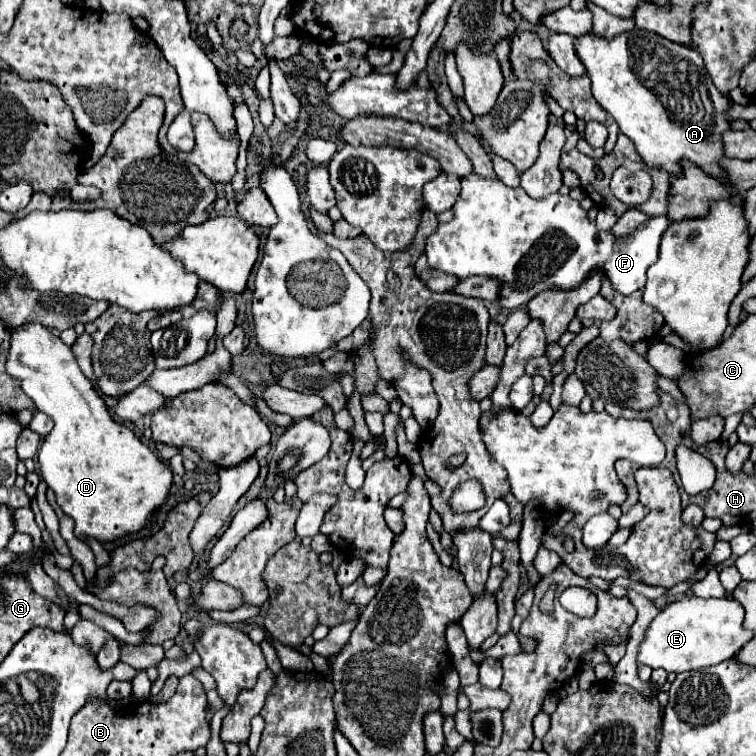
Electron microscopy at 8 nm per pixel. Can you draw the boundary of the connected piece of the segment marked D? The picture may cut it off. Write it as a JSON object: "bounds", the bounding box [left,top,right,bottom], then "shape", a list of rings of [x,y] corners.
{"bounds":[6,323,174,543],"shape":[[[26,323],[10,333],[6,373],[20,379],[22,391],[34,401],[36,409],[54,421],[54,429],[42,441],[38,463],[42,479],[56,493],[56,503],[68,517],[74,519],[74,535],[82,541],[92,537],[102,543],[110,543],[130,533],[148,529],[154,523],[156,511],[164,505],[170,493],[174,483],[172,469],[162,463],[130,429],[112,419],[102,397],[96,395],[94,385],[80,371],[72,349],[64,345],[60,337],[54,337],[44,325]]]}

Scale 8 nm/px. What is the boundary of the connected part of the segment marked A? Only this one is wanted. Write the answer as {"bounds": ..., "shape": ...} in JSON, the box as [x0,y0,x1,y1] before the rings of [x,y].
{"bounds":[574,29,730,177],"shape":[[[632,29],[612,39],[602,39],[590,31],[582,37],[574,37],[574,49],[586,67],[586,75],[590,77],[594,99],[618,123],[620,131],[630,141],[634,141],[640,157],[648,167],[662,167],[670,175],[680,175],[680,159],[686,157],[712,177],[724,177],[718,161],[724,157],[722,133],[730,129],[730,123],[724,117],[730,101],[714,87],[698,51],[676,45],[642,29]]]}

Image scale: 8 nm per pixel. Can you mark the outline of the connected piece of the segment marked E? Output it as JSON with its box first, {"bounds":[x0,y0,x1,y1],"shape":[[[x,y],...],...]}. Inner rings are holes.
{"bounds":[636,597,754,673],"shape":[[[682,597],[678,603],[670,603],[666,609],[662,609],[652,623],[648,625],[644,639],[638,647],[638,655],[636,655],[636,663],[638,665],[648,665],[650,669],[664,669],[666,673],[684,673],[684,671],[694,671],[700,667],[710,667],[710,665],[718,665],[730,657],[734,657],[742,645],[746,645],[754,633],[746,631],[742,627],[744,621],[744,609],[738,601],[734,599],[686,599]]]}

